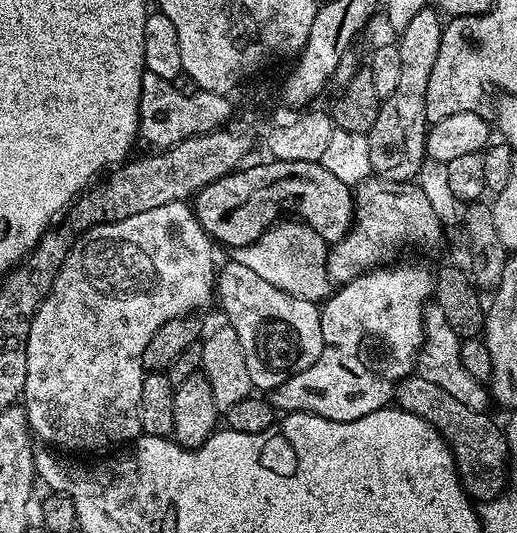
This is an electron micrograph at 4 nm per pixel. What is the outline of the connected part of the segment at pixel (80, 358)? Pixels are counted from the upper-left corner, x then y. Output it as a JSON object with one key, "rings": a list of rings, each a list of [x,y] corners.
{"rings":[[[186,201],[167,202],[167,206],[155,206],[155,210],[143,210],[143,214],[131,214],[130,216],[122,215],[116,220],[108,221],[104,224],[96,224],[93,228],[88,228],[86,232],[80,233],[72,241],[67,258],[63,262],[63,266],[59,270],[59,274],[55,278],[55,282],[51,286],[51,290],[45,295],[40,306],[37,307],[37,313],[33,315],[31,322],[31,330],[27,338],[27,378],[25,379],[25,390],[23,393],[23,407],[27,418],[29,419],[29,427],[35,433],[38,441],[44,442],[46,445],[52,446],[54,449],[70,448],[73,452],[101,452],[104,448],[113,448],[116,444],[128,445],[130,442],[142,435],[141,423],[139,422],[139,394],[143,394],[143,382],[146,378],[145,367],[143,366],[143,350],[147,350],[147,342],[151,342],[151,334],[155,334],[155,330],[159,330],[159,326],[163,326],[163,322],[171,322],[171,318],[179,318],[180,316],[188,316],[196,313],[196,308],[205,308],[215,296],[215,264],[213,268],[213,248],[214,241],[203,230],[203,226],[197,221],[197,215],[194,214],[192,207]]]}

